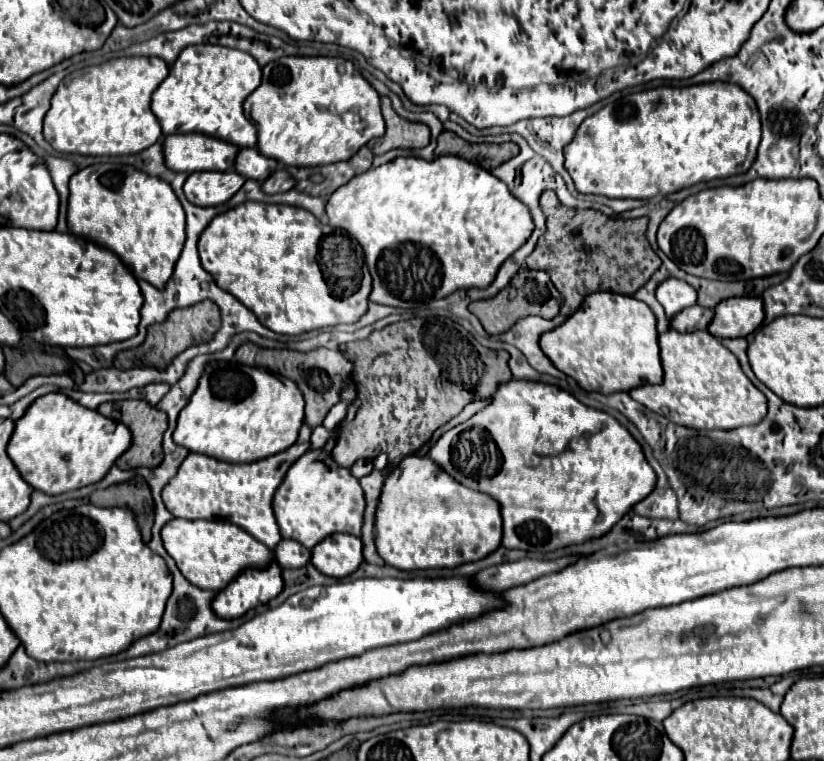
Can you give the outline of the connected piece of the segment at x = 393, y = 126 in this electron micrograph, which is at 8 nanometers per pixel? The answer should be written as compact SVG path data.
M380 97L380 101L382 101L382 115L386 121L386 133L374 143L372 147L374 155L382 155L396 147L422 149L430 143L430 129L424 123L410 123L400 115L396 115L388 97Z

